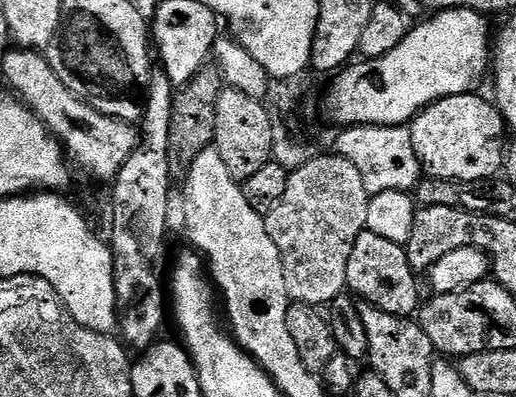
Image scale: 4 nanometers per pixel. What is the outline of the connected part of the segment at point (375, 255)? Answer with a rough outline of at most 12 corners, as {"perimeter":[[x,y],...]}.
{"perimeter":[[364,229],[347,288],[408,319],[420,309],[406,249]]}

